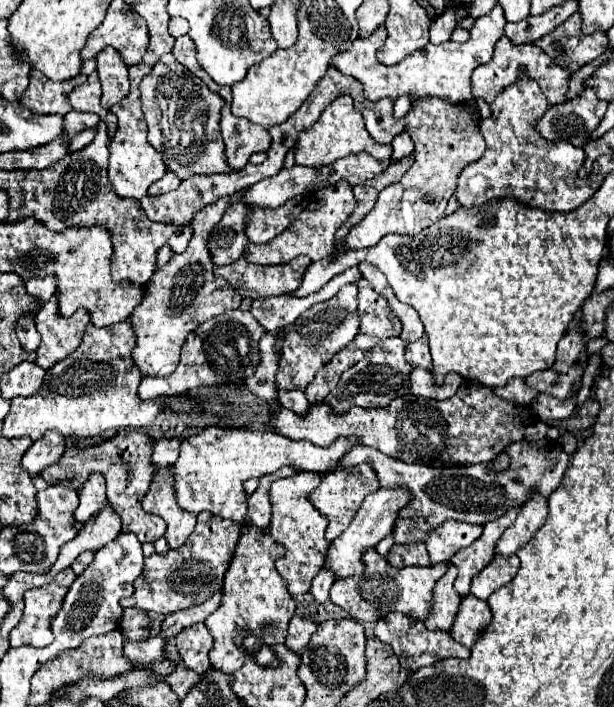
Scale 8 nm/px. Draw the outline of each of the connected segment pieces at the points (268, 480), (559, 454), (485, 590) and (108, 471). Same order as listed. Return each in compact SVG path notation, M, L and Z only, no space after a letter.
M282 467L280 471L272 473L272 475L266 475L264 479L260 479L260 487L256 489L256 493L248 499L248 517L252 519L252 523L256 527L262 527L266 529L270 525L270 503L268 503L268 489L270 485L276 481L276 479L282 479L282 477L290 477L294 475L296 469L292 471L292 467Z
M518 441L506 449L512 457L512 463L502 473L492 473L486 463L480 465L464 465L464 467L428 467L428 465L414 465L404 463L400 459L392 459L374 447L354 447L342 459L342 467L354 463L372 463L380 487L392 487L396 483L406 485L414 499L408 507L404 507L396 519L396 543L408 541L424 541L424 535L438 527L448 519L470 519L472 523L486 523L488 519L502 517L510 507L526 503L530 495L544 495L548 497L558 485L568 465L568 455L558 441Z
M494 555L492 563L488 563L478 575L474 575L470 591L478 599L486 601L498 587L502 587L514 579L518 567L520 567L520 559L516 555L512 555L512 557Z
M122 431L86 449L78 449L78 447L66 449L64 455L56 463L48 465L40 475L46 479L48 485L64 485L78 491L86 483L92 471L104 473L108 483L108 501L114 507L114 511L122 517L122 531L134 533L140 543L154 543L156 539L164 535L166 523L158 515L150 515L142 509L142 497L146 495L152 483L152 477L156 473L150 463L152 447L154 447L154 439L138 431Z

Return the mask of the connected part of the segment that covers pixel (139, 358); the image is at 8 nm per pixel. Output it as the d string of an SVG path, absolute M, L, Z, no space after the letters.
M224 197L198 211L190 223L194 227L194 235L188 249L184 253L176 253L146 283L144 299L132 313L132 329L136 335L132 361L146 377L170 375L178 367L180 349L186 341L186 335L192 333L204 321L222 315L224 311L238 309L242 303L242 297L236 295L236 291L224 279L214 277L212 259L206 249L210 231L222 219L222 213L228 209L228 205L230 205L230 197Z

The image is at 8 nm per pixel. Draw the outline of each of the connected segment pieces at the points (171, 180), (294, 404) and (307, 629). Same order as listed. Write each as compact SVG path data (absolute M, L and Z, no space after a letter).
M166 171L166 175L160 179L160 181L156 181L150 189L148 189L148 195L160 195L160 193L168 193L168 191L172 191L172 189L176 189L180 185L180 179L172 173L172 171Z
M278 391L278 399L280 399L282 407L286 407L298 415L306 415L310 411L310 401L306 399L306 395L302 391Z
M294 615L290 619L290 627L288 627L288 639L286 645L290 651L298 653L300 649L304 649L310 641L310 637L314 635L314 631L318 629L318 621L314 617L308 615Z

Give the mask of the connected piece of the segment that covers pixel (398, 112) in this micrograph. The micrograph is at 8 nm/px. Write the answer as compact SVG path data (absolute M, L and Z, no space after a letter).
M404 94L394 102L394 117L401 119L408 113L411 107L410 96Z

